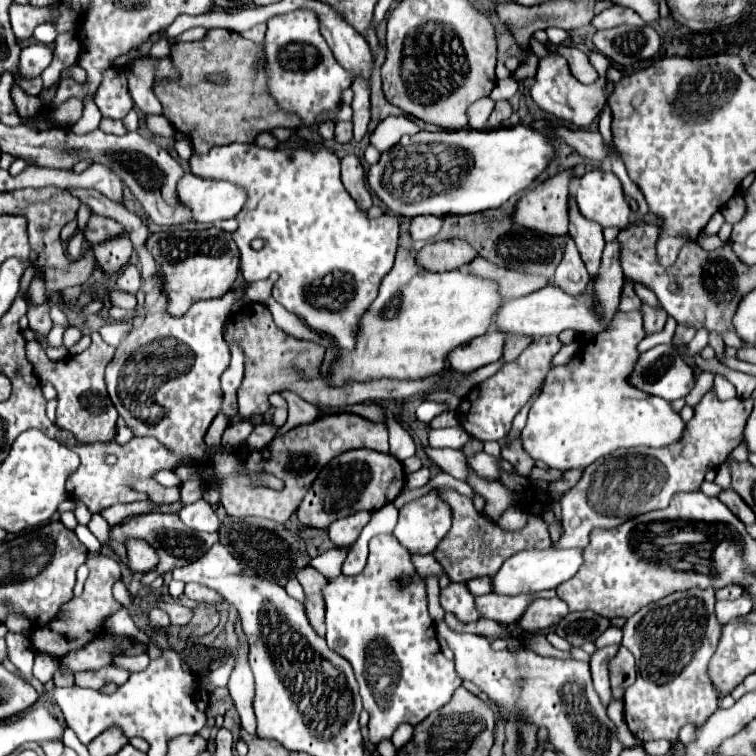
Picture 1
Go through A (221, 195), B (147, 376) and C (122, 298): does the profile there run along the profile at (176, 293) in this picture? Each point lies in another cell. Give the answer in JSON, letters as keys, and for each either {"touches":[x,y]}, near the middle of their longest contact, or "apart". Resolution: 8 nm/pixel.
{"A":{"touches":[206,225]},"B":{"touches":[192,304]},"C":"apart"}

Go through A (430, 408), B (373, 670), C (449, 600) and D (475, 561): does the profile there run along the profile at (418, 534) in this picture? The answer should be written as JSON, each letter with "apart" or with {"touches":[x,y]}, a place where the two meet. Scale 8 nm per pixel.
{"A":"apart","B":{"touches":[401,543]},"C":"apart","D":{"touches":[451,518]}}

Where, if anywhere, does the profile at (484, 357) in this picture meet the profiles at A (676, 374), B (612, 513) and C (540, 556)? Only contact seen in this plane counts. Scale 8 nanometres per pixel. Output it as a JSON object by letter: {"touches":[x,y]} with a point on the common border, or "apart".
{"A":"apart","B":"apart","C":"apart"}

